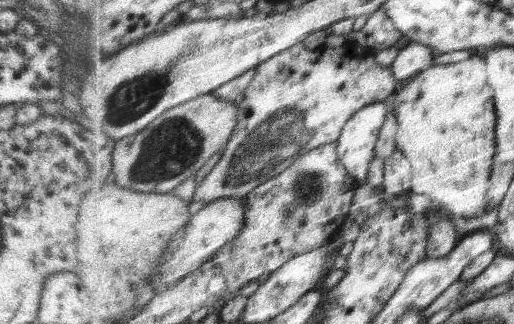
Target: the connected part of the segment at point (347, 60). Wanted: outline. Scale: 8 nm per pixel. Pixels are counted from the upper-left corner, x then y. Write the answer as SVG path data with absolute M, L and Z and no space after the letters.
M301 43L262 64L257 69L256 80L246 89L245 99L238 104L238 126L234 129L227 150L206 179L197 186L192 201L244 198L261 184L290 168L301 155L340 141L344 127L359 110L377 102L391 100L400 90L401 83L398 77L394 77L394 64L379 66L375 53L376 50L368 46L345 44L339 48L327 48L323 45L311 50Z

